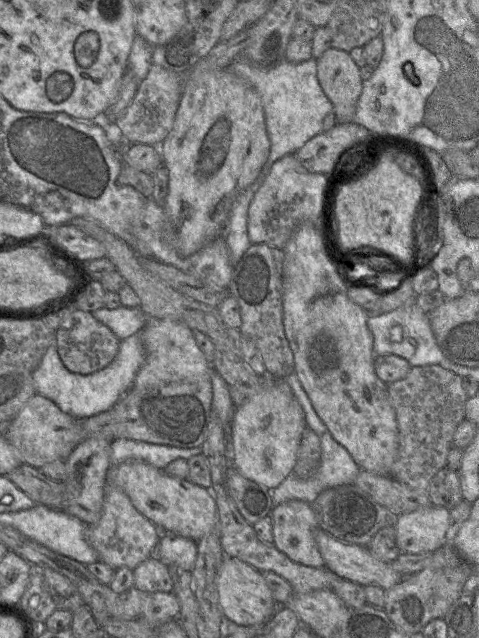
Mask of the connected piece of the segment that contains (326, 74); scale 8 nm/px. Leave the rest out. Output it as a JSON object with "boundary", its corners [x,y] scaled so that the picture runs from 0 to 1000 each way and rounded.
{"boundary":[[[685,77],[662,92],[662,124],[697,168],[704,194],[737,191],[758,125],[729,83]]]}

